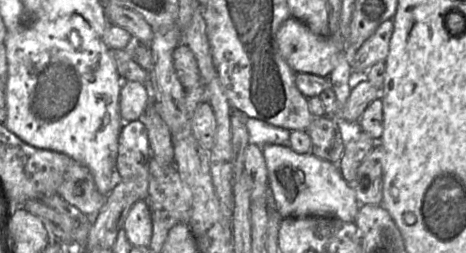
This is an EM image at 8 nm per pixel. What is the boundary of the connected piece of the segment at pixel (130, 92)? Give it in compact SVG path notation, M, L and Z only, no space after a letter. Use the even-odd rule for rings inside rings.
M123 81L119 96L119 113L124 123L140 120L148 104L149 95L144 84Z

